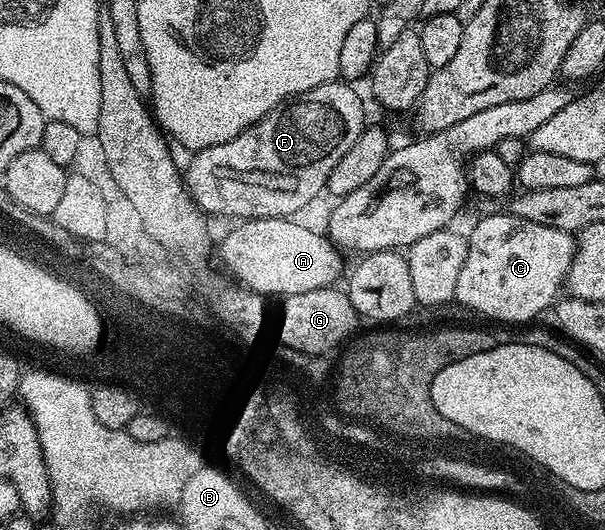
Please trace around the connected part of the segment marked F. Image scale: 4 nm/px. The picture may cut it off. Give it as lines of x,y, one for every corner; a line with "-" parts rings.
334,80
332,82
324,82
315,88
311,88
307,92
297,94
294,98
287,102
281,102
271,112
260,118
255,124
247,127
239,136
233,137
229,141
224,141
223,144
212,145
210,148
196,151
190,158
191,162
185,167
183,177
185,179
185,186
189,194
206,215
213,216
231,216
233,220
246,220
252,218
286,218
297,216
304,206
309,206
316,200
320,194
323,194
325,185
329,179
331,168
335,168
335,164
339,164
341,157
347,153
347,148
351,148
351,144
355,144
355,140
359,140
359,136
364,132
367,125
365,119
365,106
361,103
361,98
352,90
350,83
345,80

